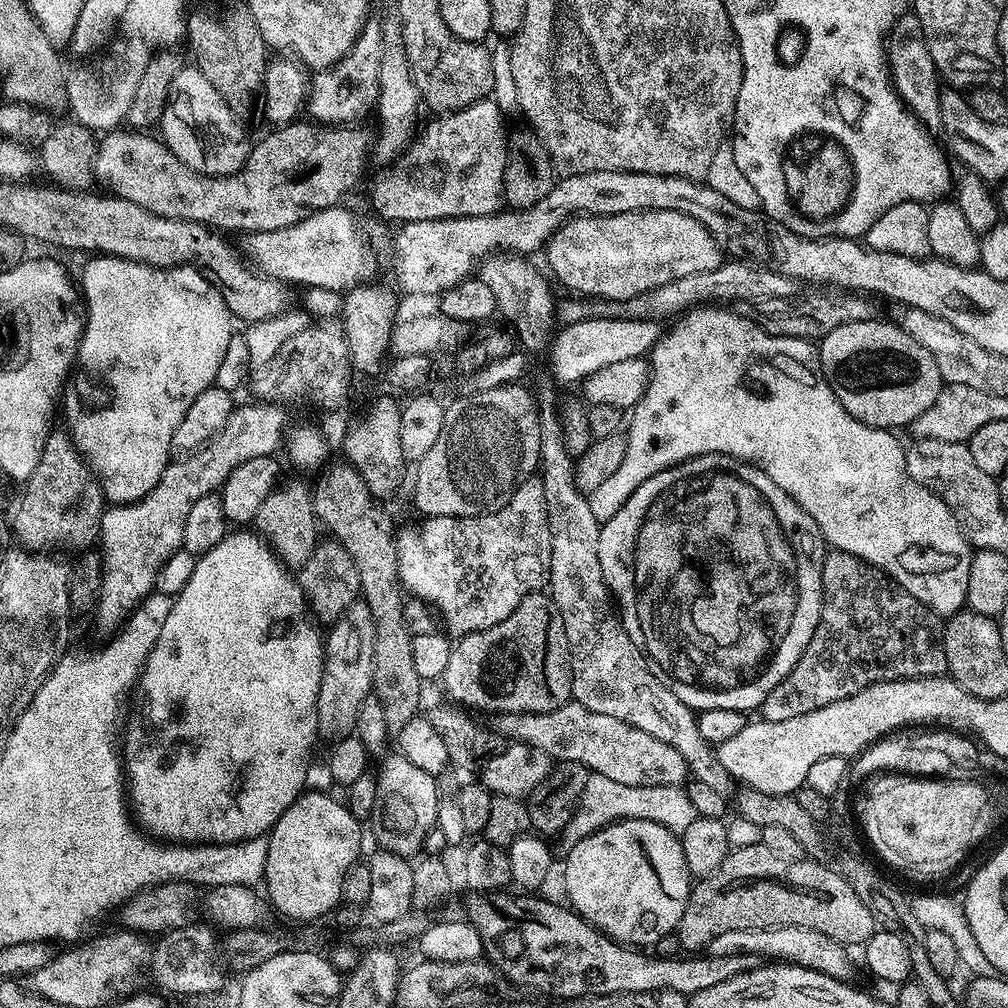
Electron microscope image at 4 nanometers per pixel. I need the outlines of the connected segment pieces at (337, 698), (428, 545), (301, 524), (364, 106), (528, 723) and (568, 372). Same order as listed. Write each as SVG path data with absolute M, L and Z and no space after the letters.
M358 598L327 629L324 640L324 673L318 686L318 726L321 737L339 738L353 735L358 710L372 692L374 662L374 618L368 605Z
M533 474L527 480L522 481L514 490L510 502L506 502L506 506L502 506L502 510L497 512L484 512L480 516L429 516L421 519L419 522L421 524L416 524L413 528L404 528L401 532L399 529L396 536L396 558L398 562L397 571L400 572L399 579L403 591L409 597L416 597L424 601L425 604L434 609L435 615L440 620L441 618L444 619L442 628L449 637L469 636L478 630L486 630L490 626L502 622L502 618L509 616L519 606L522 598L526 598L531 592L541 591L545 587L548 579L548 567L550 566L550 522L548 521L548 511L546 510L546 490L542 490L542 482L539 475Z
M281 483L272 491L270 498L262 502L254 521L254 528L285 569L299 570L306 562L306 558L314 554L318 543L318 535L316 536L318 521L313 489L309 485L307 488L304 484Z
M369 18L364 22L360 37L333 68L317 71L311 77L306 92L306 108L313 121L324 126L352 126L364 115L373 111L380 93L378 86L378 62L382 62L382 36L379 19Z
M576 701L546 712L505 712L496 716L494 728L501 736L518 744L529 744L557 761L577 761L597 775L630 786L681 785L688 776L682 754L666 742L631 728L610 714L599 714Z
M590 316L573 324L564 324L561 332L557 331L551 337L547 349L548 368L554 379L564 384L579 385L594 370L602 370L602 366L626 362L626 358L638 360L647 357L661 339L660 328L661 325L654 320L612 320L608 316Z

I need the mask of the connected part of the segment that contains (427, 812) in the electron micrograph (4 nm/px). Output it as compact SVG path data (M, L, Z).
M403 758L384 760L380 769L374 772L376 793L374 794L374 810L370 817L372 832L381 849L393 852L405 858L412 858L424 847L424 840L436 825L436 811L442 802L442 796L436 789L437 777L426 774L426 770L418 770L414 762Z

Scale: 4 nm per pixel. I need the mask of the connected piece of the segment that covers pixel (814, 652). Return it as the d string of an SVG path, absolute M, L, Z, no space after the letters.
M828 550L825 551L822 566L822 590L824 601L814 638L810 638L790 674L786 674L786 678L782 678L782 682L774 686L774 690L770 690L770 694L766 694L760 703L758 712L763 719L786 722L810 710L830 706L830 702L850 698L858 694L858 690L883 680L915 680L917 676L942 676L947 673L941 617L918 602L914 594L891 580L885 572L854 554Z

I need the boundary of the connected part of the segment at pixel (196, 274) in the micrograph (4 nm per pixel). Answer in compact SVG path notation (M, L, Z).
M96 254L91 257L92 260L84 268L84 288L82 284L82 300L86 305L86 319L84 321L84 337L80 339L80 349L76 355L76 362L74 365L74 375L71 377L70 383L65 387L62 393L62 416L64 412L64 420L66 431L69 439L72 440L73 447L79 452L81 459L91 469L92 475L95 476L97 483L104 492L105 501L109 505L115 506L118 504L132 504L135 500L142 499L146 494L150 494L150 490L154 490L154 486L158 486L158 478L162 478L165 466L170 462L170 453L172 452L172 435L178 426L178 422L182 422L182 418L186 414L186 410L190 410L190 406L194 403L194 398L198 398L198 394L202 394L210 387L213 387L216 382L216 375L218 374L218 365L222 362L222 357L226 355L226 346L230 346L230 338L234 335L234 325L232 311L226 306L226 302L222 298L222 294L216 288L216 285L195 266L181 266L178 268L152 268L148 264L139 264L133 260L123 260L117 256L105 256L103 254Z

